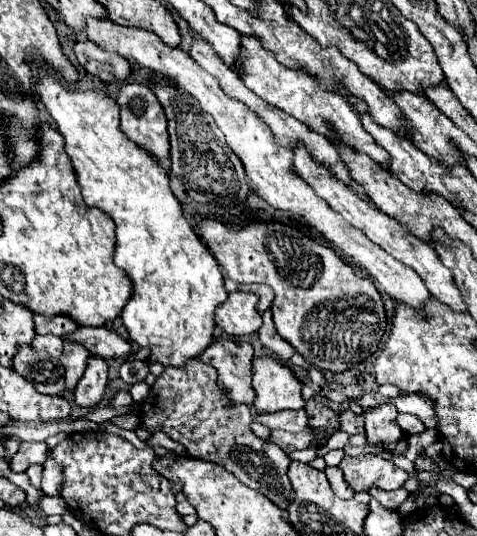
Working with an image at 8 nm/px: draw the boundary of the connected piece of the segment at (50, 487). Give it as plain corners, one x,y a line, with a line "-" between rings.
49,454
43,465
43,482
41,488
47,496
59,496
59,486
61,486
61,468

